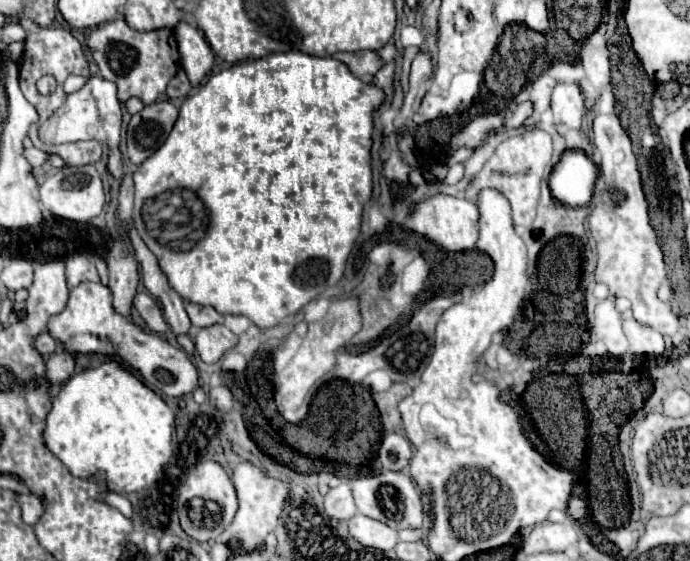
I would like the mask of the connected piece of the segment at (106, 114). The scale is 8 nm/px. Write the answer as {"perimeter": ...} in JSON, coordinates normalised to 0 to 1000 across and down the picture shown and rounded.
{"perimeter":[[[129,135],[126,146],[106,168],[97,171],[94,185],[57,228],[57,246],[68,257],[91,257],[112,250],[143,250],[158,264],[155,307],[167,317],[167,324],[178,324],[181,303],[175,289],[172,267],[172,232],[175,232],[175,185],[170,178],[170,153],[143,135]]]}

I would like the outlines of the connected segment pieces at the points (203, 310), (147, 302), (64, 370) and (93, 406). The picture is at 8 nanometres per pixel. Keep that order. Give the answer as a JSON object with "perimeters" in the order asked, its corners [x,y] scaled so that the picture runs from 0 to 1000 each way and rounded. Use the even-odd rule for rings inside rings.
{"perimeters":[[[[268,538],[268,553],[274,560],[274,570],[280,581],[294,585],[294,581],[309,581],[309,578],[320,578],[323,563],[306,549],[306,545],[288,545],[280,538]]],[[[199,520],[196,535],[193,535],[193,545],[199,549],[199,556],[204,560],[204,567],[210,570],[210,578],[222,588],[222,592],[242,592],[245,581],[236,567],[236,556],[233,549],[225,542],[222,528],[216,520]]],[[[83,627],[68,642],[68,674],[74,684],[94,681],[109,660],[109,631]]],[[[158,642],[139,656],[106,667],[77,713],[77,727],[68,742],[65,791],[68,799],[100,834],[112,852],[135,852],[138,841],[149,838],[155,845],[158,873],[172,881],[190,881],[216,870],[242,824],[248,820],[248,774],[251,774],[254,738],[216,688],[210,688],[199,670],[181,660],[170,642]]]]}

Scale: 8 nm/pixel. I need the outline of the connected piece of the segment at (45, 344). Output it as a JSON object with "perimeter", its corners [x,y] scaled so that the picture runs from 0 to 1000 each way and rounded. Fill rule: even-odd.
{"perimeter":[[[57,595],[54,606],[51,606],[51,620],[62,631],[62,635],[71,635],[83,624],[83,606],[77,606],[74,595]]]}

